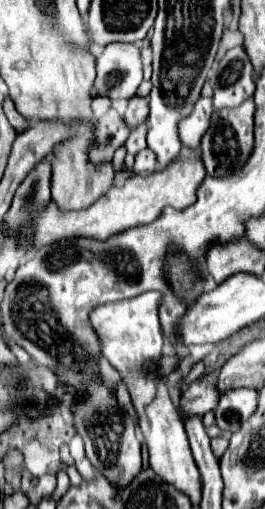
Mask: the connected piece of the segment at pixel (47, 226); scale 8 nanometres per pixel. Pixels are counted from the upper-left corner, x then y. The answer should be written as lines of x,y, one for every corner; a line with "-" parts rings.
178,158
168,168
156,170
148,176
132,176
124,188
110,188
108,194
100,196
90,208
78,210
78,212
60,212
56,204
52,202
46,210
42,210
36,218
34,230
26,228
24,234
34,238
36,246
44,246
62,238
74,238
74,236
88,236
96,240
106,240
112,234
124,232
132,226
142,226
158,220
164,212
166,206
184,210
196,202
196,190
206,178
206,168
200,158
188,160
188,158

